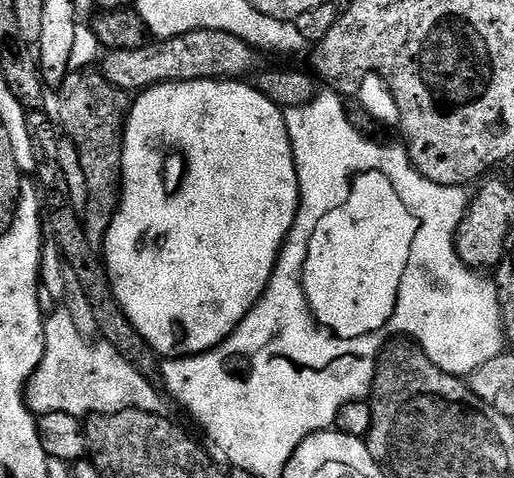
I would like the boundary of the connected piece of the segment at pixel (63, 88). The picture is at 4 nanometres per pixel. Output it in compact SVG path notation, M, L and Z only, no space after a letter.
M72 70L63 80L57 91L59 114L58 126L62 134L71 140L81 157L81 167L85 169L85 185L89 189L89 201L85 201L85 209L81 212L81 220L89 245L102 248L107 242L109 225L119 208L119 198L123 195L123 134L127 128L127 114L131 112L133 102L128 92L117 89L103 76L102 70Z

